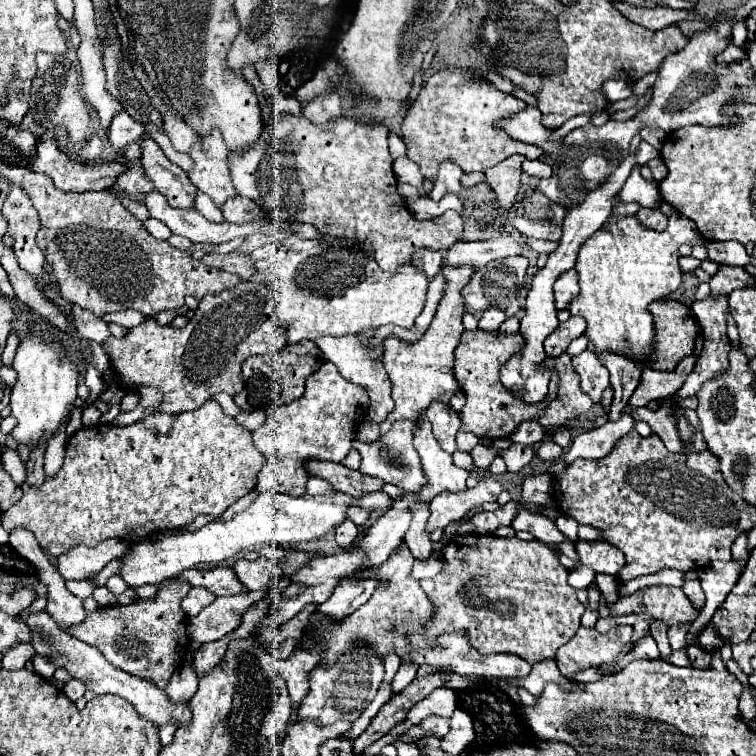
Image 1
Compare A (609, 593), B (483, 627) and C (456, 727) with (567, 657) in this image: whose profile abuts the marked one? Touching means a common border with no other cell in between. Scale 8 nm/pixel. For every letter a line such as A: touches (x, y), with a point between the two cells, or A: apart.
A: apart
B: touches (567, 642)
C: apart

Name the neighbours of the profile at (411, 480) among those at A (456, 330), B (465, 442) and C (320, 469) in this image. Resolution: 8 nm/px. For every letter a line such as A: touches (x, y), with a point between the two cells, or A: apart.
A: touches (398, 422)
B: apart
C: touches (371, 475)

